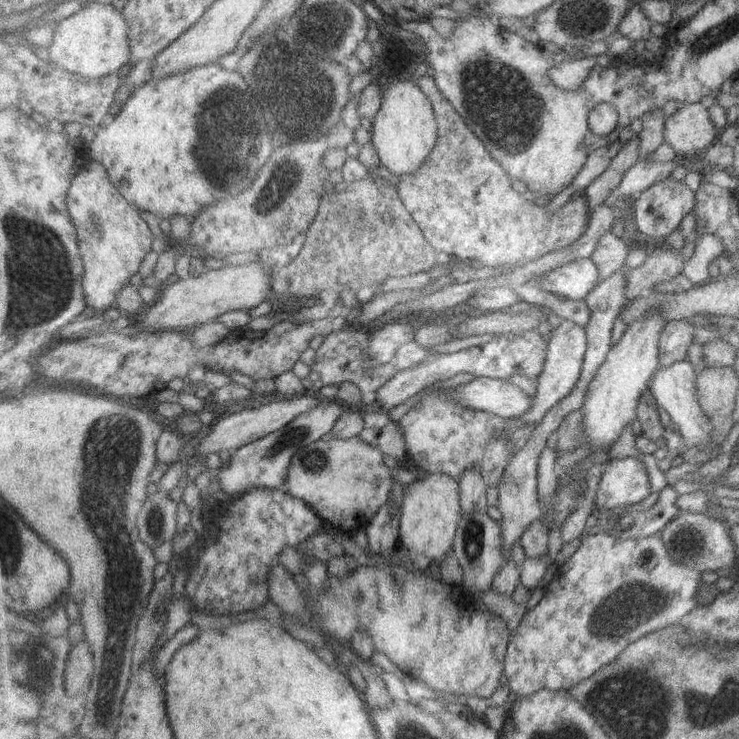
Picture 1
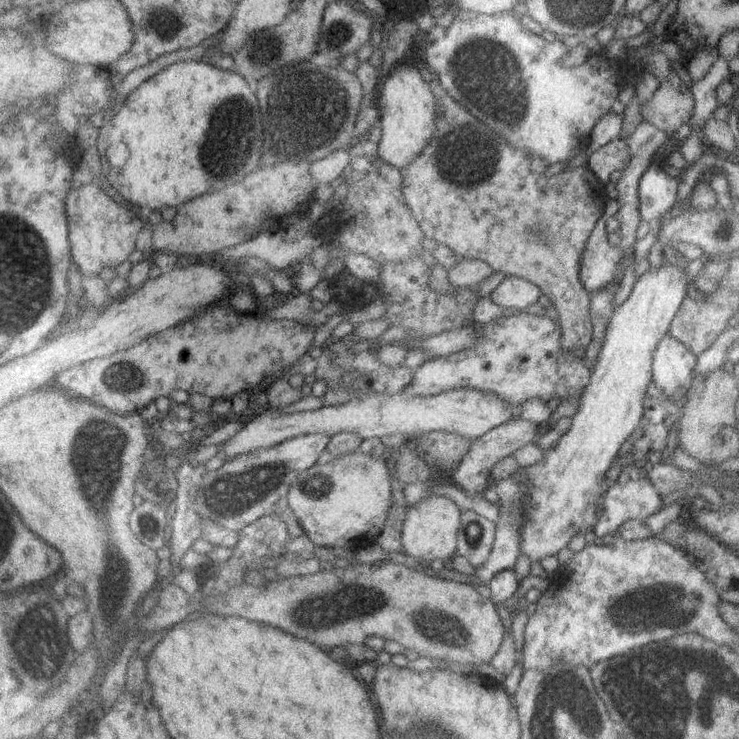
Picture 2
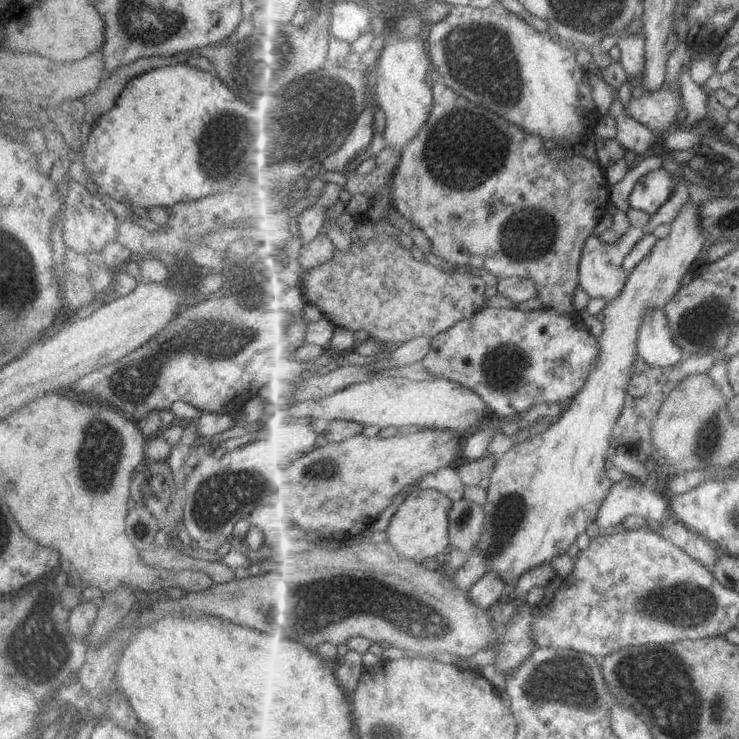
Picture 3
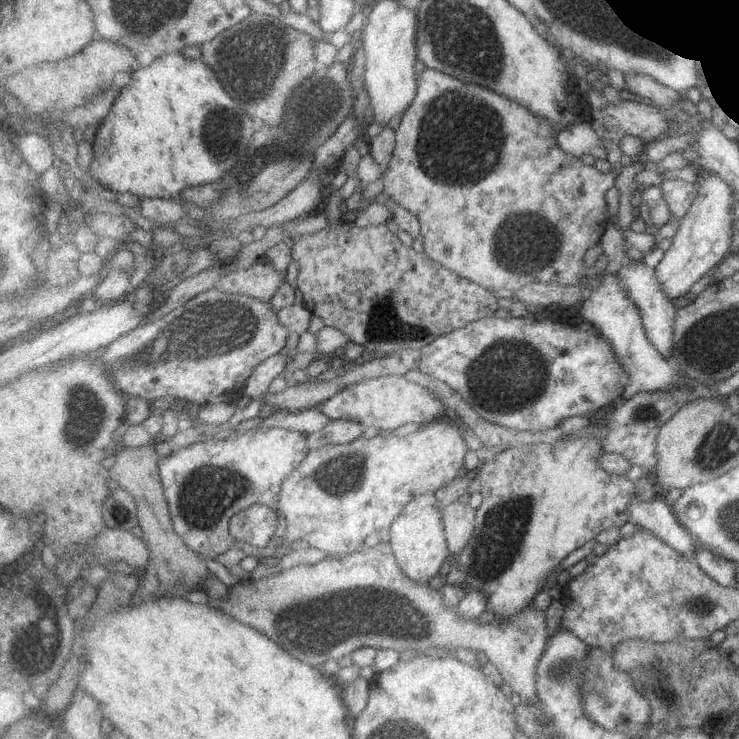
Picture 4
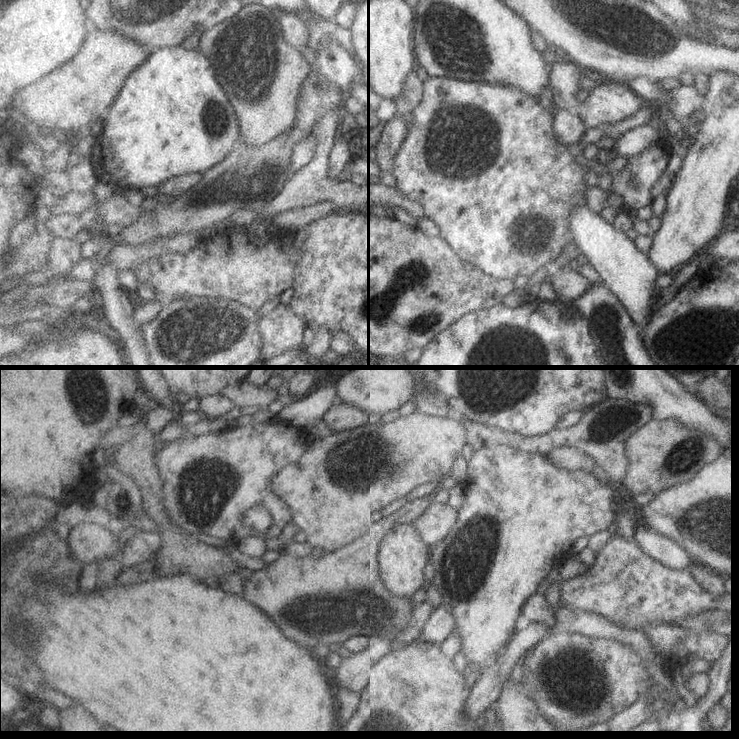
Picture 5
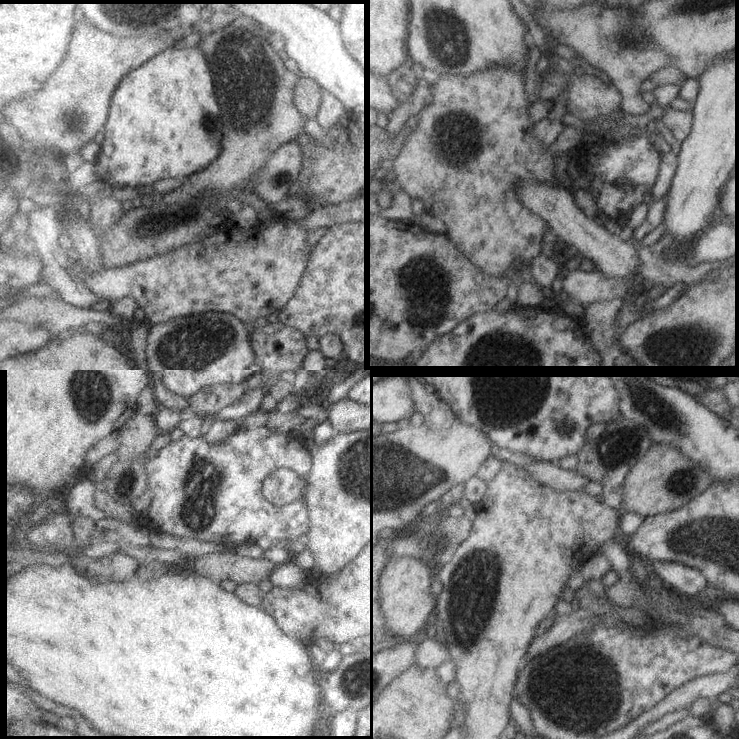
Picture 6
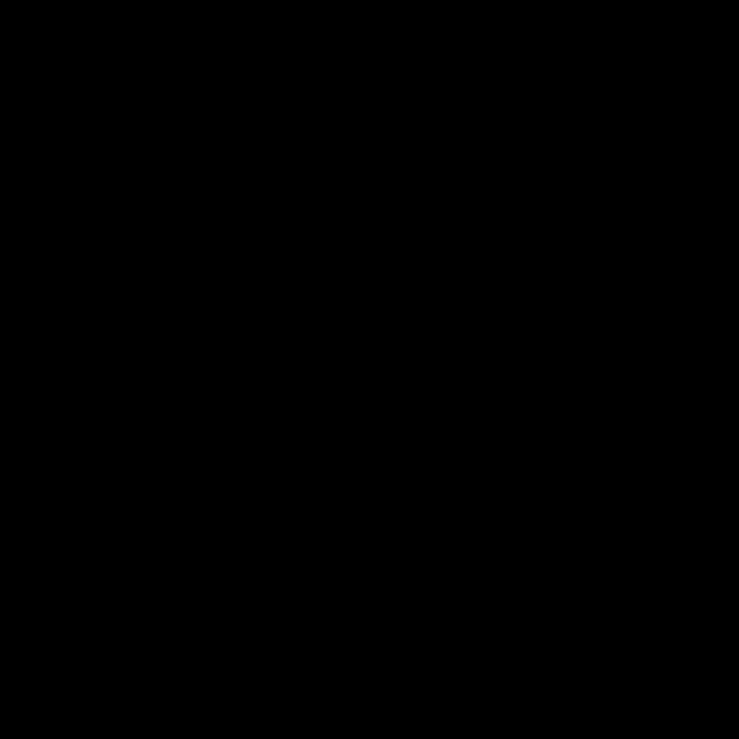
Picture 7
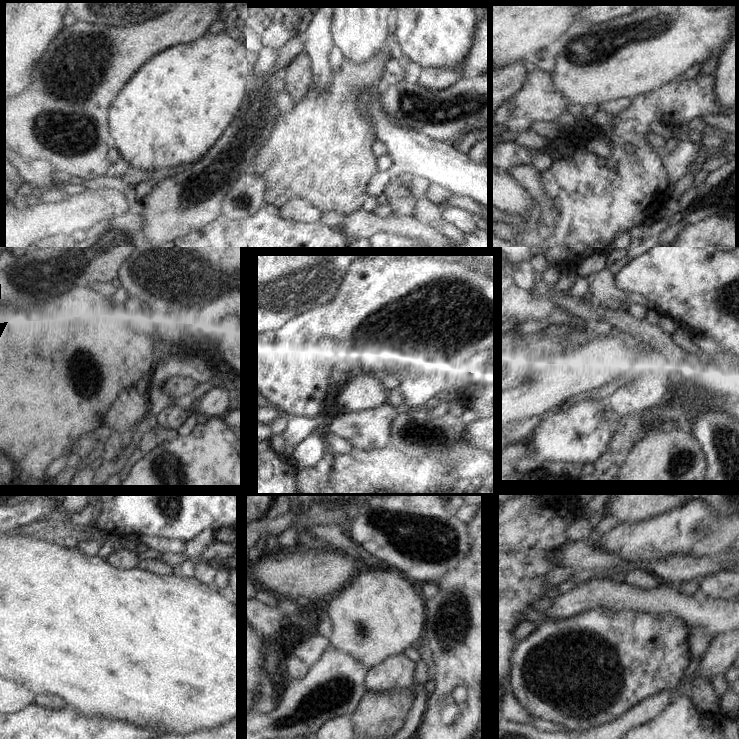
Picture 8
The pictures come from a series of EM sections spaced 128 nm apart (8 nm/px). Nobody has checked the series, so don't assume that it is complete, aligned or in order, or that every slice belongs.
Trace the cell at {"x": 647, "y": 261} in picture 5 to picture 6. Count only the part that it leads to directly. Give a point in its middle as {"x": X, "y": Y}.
{"x": 609, "y": 254}

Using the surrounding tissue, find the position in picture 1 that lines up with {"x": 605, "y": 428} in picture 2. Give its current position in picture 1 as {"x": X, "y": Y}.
{"x": 600, "y": 426}

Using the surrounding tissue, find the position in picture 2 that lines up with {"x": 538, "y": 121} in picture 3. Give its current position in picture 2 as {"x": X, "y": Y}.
{"x": 535, "y": 124}

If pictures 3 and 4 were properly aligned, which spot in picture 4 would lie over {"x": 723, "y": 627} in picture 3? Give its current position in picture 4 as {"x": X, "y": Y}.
{"x": 723, "y": 626}

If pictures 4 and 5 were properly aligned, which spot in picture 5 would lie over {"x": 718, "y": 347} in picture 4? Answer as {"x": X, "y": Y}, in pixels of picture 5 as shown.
{"x": 703, "y": 344}

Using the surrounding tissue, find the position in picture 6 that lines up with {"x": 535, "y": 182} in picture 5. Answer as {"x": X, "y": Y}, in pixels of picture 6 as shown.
{"x": 531, "y": 183}

